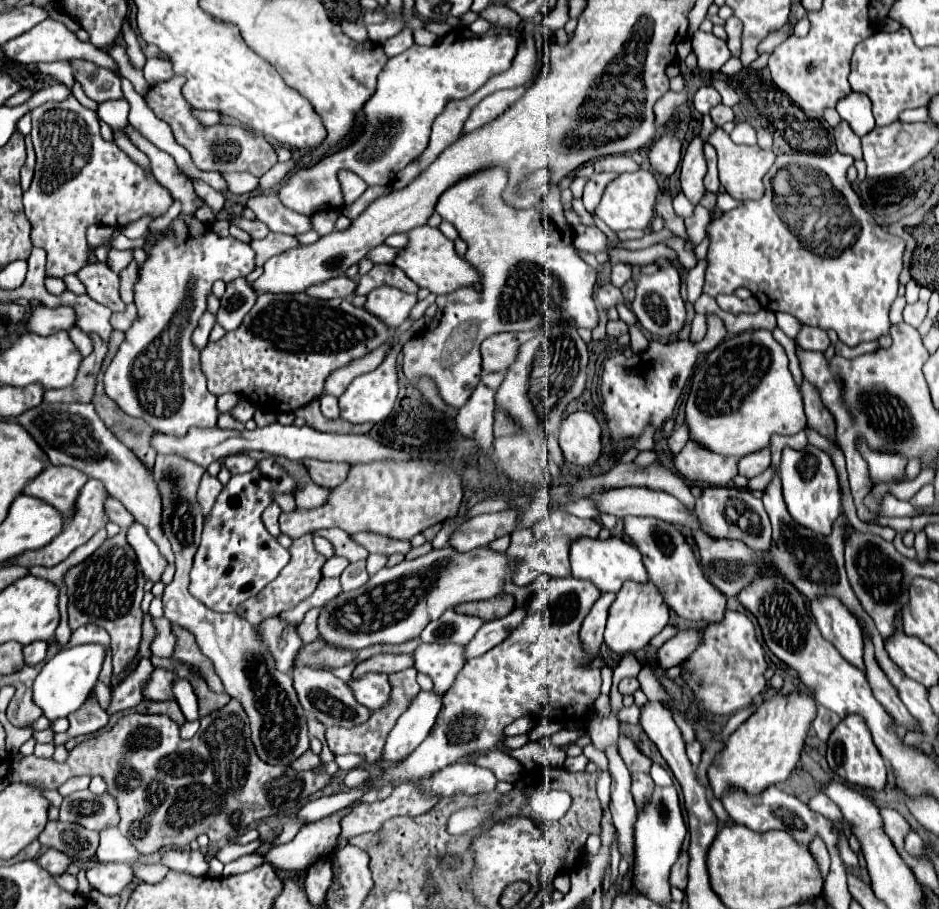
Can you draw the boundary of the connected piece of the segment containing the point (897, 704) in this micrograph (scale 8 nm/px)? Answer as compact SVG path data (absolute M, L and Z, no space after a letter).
M866 622L860 624L862 626L862 636L864 636L864 666L866 666L866 676L868 682L872 686L872 692L876 696L876 700L890 712L890 716L896 720L896 724L904 724L908 730L920 730L918 722L910 716L910 712L906 710L906 706L898 700L898 694L894 692L894 686L890 684L890 680L886 678L884 670L880 668L876 656L874 656L874 644L872 644L872 636L866 632Z

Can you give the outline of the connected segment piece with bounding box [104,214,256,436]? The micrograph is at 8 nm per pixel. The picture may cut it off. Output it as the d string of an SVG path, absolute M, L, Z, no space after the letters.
M180 214L166 230L148 234L144 252L148 254L148 260L140 266L138 280L134 284L134 304L138 308L138 320L126 332L126 340L120 344L118 354L104 374L106 394L128 416L142 418L154 430L170 436L184 436L190 428L216 428L220 414L216 408L216 396L206 388L206 378L200 372L200 352L190 344L190 336L198 326L198 320L206 312L206 300L210 296L212 284L216 280L230 282L240 276L248 276L256 268L256 254L250 244L242 244L232 236L220 238L194 214Z

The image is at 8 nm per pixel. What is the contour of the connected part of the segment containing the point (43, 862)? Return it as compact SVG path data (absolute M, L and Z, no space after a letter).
M46 850L42 856L36 858L36 862L44 870L48 870L52 876L58 876L68 868L70 858L66 854L62 854L62 852L58 852L58 850Z

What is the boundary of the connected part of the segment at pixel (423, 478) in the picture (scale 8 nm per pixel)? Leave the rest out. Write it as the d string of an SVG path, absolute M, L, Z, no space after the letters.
M356 464L350 468L348 478L330 490L326 504L310 510L296 508L292 512L282 512L280 530L292 538L300 538L322 528L342 528L348 534L368 530L394 540L408 540L414 534L420 534L426 528L456 516L460 502L460 480L442 464Z

